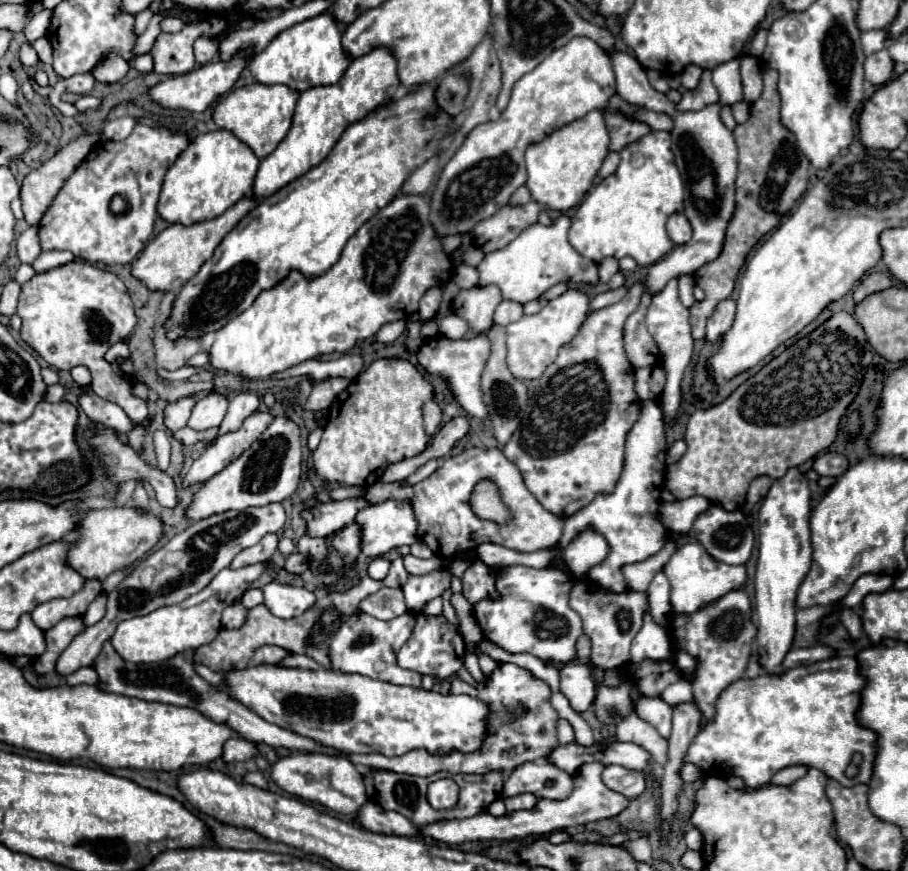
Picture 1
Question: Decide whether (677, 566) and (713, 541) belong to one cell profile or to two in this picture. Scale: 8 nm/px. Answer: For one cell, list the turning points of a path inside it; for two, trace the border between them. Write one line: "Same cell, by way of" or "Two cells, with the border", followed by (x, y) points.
Two cells, with the border (694, 539), (699, 541), (714, 559), (728, 565), (745, 565)

